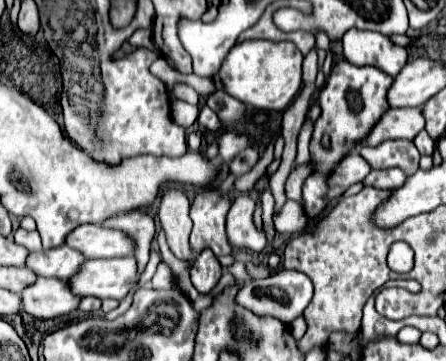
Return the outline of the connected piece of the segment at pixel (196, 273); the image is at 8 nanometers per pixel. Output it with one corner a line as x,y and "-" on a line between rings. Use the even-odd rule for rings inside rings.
203,250
191,268
191,282
201,294
209,294
221,278
221,264
211,250

